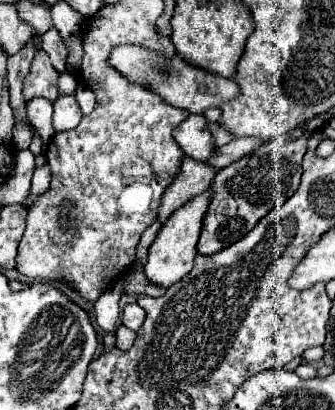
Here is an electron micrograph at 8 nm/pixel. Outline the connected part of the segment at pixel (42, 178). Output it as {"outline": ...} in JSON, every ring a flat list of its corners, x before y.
{"outline":[[44,164,42,168,36,168,36,170,34,170,30,196,24,200,24,206,26,206,26,208,32,206,32,202,34,202,36,196,40,196,40,194,44,194,44,192,48,190,48,186,50,186,50,178,52,178,52,174,50,174,50,166,48,166,48,164]]}

